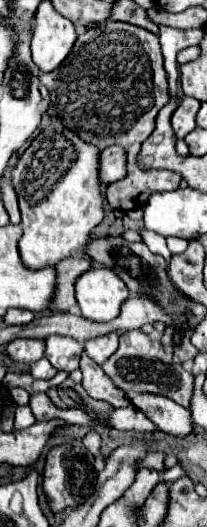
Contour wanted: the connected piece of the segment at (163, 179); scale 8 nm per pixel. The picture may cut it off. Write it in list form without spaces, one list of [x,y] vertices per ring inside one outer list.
[[[106,21],[88,27],[78,35],[70,55],[60,67],[42,73],[40,81],[50,93],[50,117],[56,115],[70,131],[96,147],[120,145],[126,149],[126,177],[106,187],[106,199],[112,209],[138,209],[144,207],[152,193],[178,189],[182,179],[178,173],[142,171],[136,165],[136,153],[142,141],[154,131],[158,111],[170,101],[164,59],[154,33],[122,21]]]

